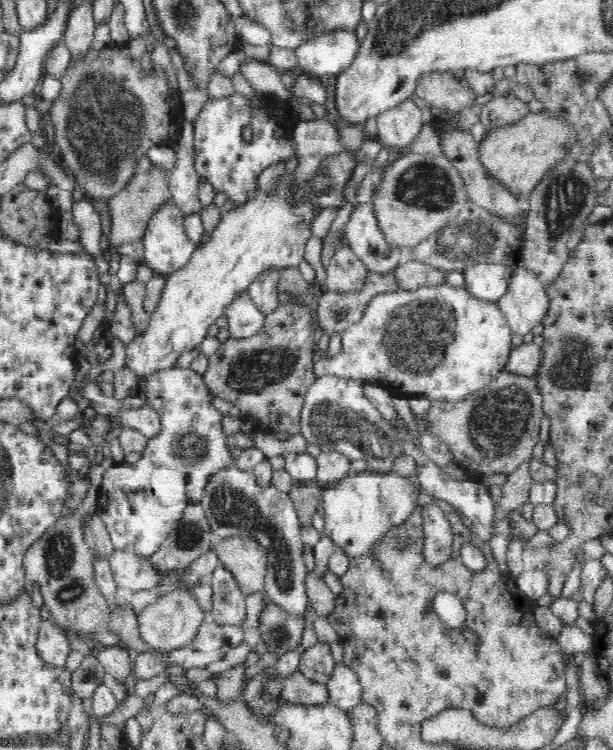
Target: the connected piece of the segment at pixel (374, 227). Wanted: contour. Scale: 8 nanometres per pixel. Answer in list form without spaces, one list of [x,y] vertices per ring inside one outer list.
[[[363,203],[354,209],[341,238],[352,249],[352,253],[361,264],[364,264],[370,274],[386,274],[402,263],[402,249],[388,244],[381,228],[378,226],[376,217],[372,214],[372,205],[370,203]]]

